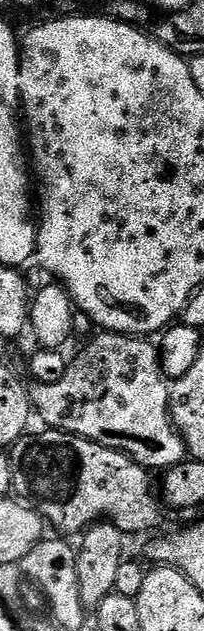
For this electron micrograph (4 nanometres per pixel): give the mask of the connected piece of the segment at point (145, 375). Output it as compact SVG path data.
M100 331L68 363L67 372L53 385L32 383L31 407L34 415L44 420L48 429L68 432L106 448L124 452L133 462L148 470L166 470L188 459L187 447L171 421L169 382L159 365L159 349L150 339L126 336L120 332Z

